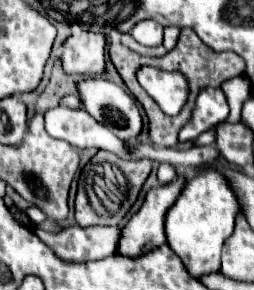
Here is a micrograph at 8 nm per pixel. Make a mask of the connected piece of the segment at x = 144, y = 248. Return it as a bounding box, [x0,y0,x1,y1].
[118,178,186,256]

